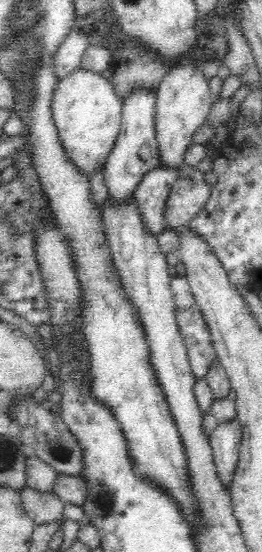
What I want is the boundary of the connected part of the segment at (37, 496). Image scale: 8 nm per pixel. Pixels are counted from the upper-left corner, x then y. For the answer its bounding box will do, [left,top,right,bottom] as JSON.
[20,487,65,525]

